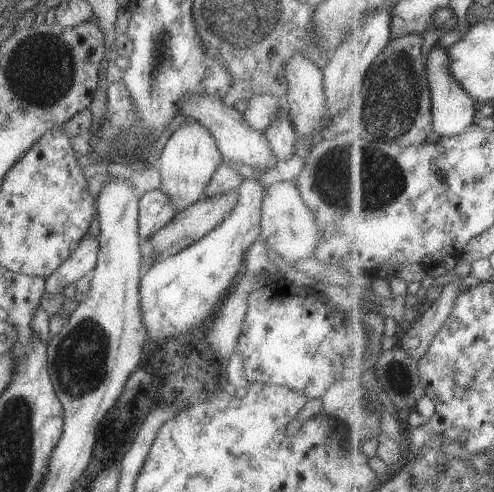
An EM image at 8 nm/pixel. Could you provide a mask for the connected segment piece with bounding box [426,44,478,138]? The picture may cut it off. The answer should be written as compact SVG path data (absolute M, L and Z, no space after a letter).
M437 44L426 57L428 80L433 94L433 115L431 116L431 123L433 124L433 131L437 133L440 138L445 136L457 136L465 132L467 126L473 125L478 116L478 104L457 82L457 78L451 74L451 56L449 56L449 48L445 48Z

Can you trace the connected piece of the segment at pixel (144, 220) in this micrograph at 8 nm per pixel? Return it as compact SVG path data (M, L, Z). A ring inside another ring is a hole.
M153 189L140 193L138 200L137 234L142 241L147 241L161 226L167 224L174 214L175 206L169 196L161 189Z

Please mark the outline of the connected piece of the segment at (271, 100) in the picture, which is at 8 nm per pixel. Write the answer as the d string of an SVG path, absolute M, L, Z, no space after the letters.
M266 94L255 95L247 101L241 120L245 120L249 128L263 132L282 109L287 111L283 99Z

